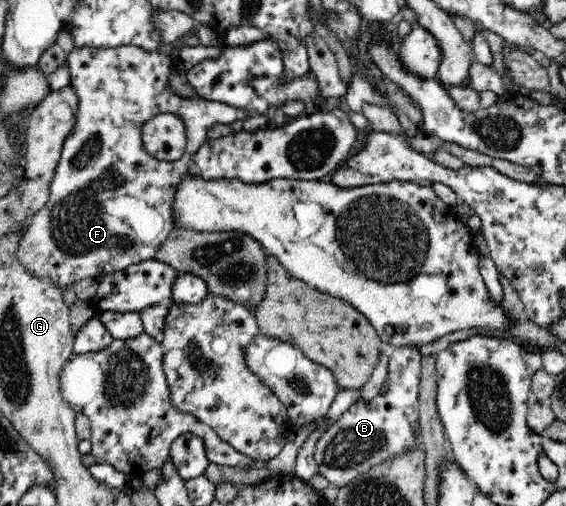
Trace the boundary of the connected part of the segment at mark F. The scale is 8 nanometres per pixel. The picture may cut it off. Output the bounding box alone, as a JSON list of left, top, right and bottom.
[19,45,253,289]

